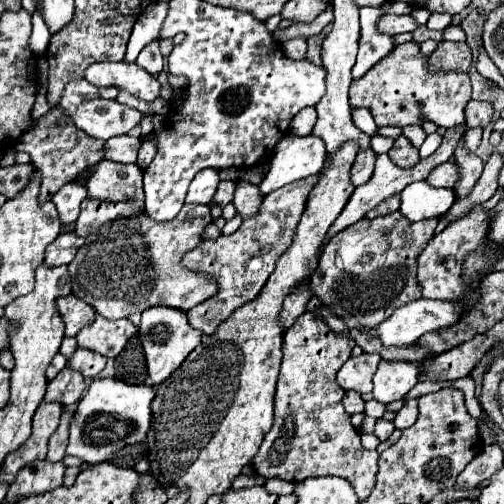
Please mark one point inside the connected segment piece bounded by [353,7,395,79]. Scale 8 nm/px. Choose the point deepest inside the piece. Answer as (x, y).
(371, 45)

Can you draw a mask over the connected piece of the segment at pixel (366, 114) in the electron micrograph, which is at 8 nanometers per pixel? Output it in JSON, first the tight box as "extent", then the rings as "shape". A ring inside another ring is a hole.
{"extent":[351,108,377,135],"shape":[[[352,108],[351,115],[353,123],[355,123],[361,131],[365,131],[365,135],[373,135],[373,133],[377,131],[377,125],[375,125],[373,116],[368,109]]]}

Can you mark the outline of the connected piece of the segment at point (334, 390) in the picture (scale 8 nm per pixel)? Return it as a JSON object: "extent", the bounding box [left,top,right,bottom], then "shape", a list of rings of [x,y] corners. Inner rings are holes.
{"extent":[253,311,379,501],"shape":[[[311,311],[301,315],[295,325],[285,331],[283,361],[275,393],[275,423],[253,459],[259,475],[267,479],[279,477],[291,483],[323,475],[343,477],[353,485],[359,501],[371,495],[379,453],[363,449],[359,433],[341,403],[345,391],[335,381],[337,371],[349,359],[353,347],[353,339],[333,333],[329,325]]]}

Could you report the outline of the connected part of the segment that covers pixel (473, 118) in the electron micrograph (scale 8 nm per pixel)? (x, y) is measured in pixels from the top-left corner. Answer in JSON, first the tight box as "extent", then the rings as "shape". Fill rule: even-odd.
{"extent":[465,101,493,127],"shape":[[[469,101],[465,107],[465,119],[467,119],[467,127],[485,127],[491,121],[493,115],[493,105],[485,103],[485,101]]]}

